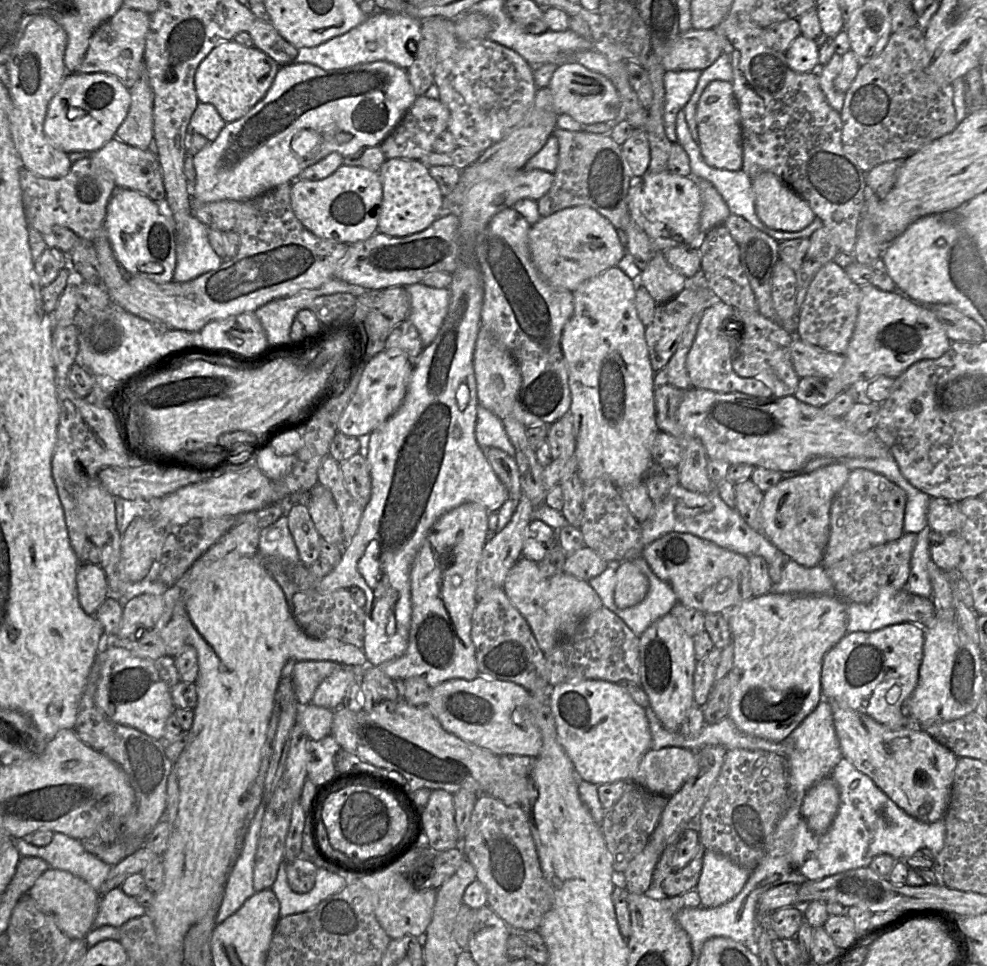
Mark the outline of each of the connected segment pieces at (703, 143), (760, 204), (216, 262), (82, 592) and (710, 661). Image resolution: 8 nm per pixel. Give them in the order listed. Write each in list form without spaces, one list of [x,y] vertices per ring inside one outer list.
[[[715,80],[703,91],[696,105],[698,146],[705,163],[713,168],[737,171],[742,168],[743,148],[740,114],[731,82]]]
[[[762,172],[752,179],[755,209],[769,228],[800,231],[816,218],[807,201],[772,172]]]
[[[194,216],[187,218],[185,222],[175,222],[175,250],[176,250],[176,267],[173,281],[187,282],[193,280],[205,273],[217,270],[223,262],[212,249],[208,240],[209,228],[200,222]]]
[[[80,564],[76,577],[78,600],[88,615],[95,615],[100,605],[109,597],[109,587],[100,565]]]
[[[714,647],[704,658],[696,662],[694,672],[694,703],[704,706],[715,686],[715,673],[722,649]]]

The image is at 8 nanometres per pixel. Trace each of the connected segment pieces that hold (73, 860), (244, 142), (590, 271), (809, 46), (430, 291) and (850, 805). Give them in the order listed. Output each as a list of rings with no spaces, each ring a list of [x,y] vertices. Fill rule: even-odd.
[[[54,832],[50,844],[38,847],[25,839],[15,840],[23,856],[43,859],[52,868],[64,870],[86,881],[98,891],[104,885],[111,866],[87,852],[79,840]]]
[[[385,61],[358,64],[349,68],[332,71],[323,70],[310,63],[293,62],[281,66],[265,96],[243,117],[234,122],[226,123],[213,142],[192,155],[196,180],[195,183],[190,186],[190,197],[193,202],[202,204],[227,200],[237,202],[250,200],[279,185],[295,181],[299,178],[304,169],[319,162],[332,152],[337,152],[342,157],[346,157],[358,152],[364,147],[379,146],[398,125],[405,112],[412,106],[416,98],[417,95],[414,93],[414,90],[409,83],[406,70]]]
[[[574,206],[541,217],[531,225],[529,248],[540,273],[552,284],[574,292],[582,283],[618,264],[626,252],[618,230],[596,210]]]
[[[798,36],[785,53],[788,66],[797,73],[816,72],[819,67],[819,48],[814,40]]]
[[[423,283],[412,284],[406,287],[410,297],[410,311],[408,319],[419,332],[422,344],[428,346],[438,334],[448,312],[450,302],[449,288],[432,288]]]
[[[845,757],[832,769],[830,776],[840,793],[839,810],[830,828],[824,835],[818,836],[801,819],[792,837],[791,863],[807,881],[867,867],[873,858],[881,854],[904,860],[927,848],[936,857],[944,847],[944,818],[934,823],[923,823],[909,816]]]

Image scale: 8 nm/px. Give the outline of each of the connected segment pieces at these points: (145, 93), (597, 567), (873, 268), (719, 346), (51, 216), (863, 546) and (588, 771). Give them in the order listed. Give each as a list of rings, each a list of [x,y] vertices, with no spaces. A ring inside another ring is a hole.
[[[144,71],[129,92],[129,110],[115,137],[141,150],[152,149],[154,97]]]
[[[585,546],[566,556],[564,571],[588,582],[600,575],[608,565],[593,549]]]
[[[880,258],[866,264],[853,261],[843,269],[851,280],[859,286],[873,285],[886,292],[893,292],[896,289],[895,283]]]
[[[714,300],[703,311],[694,342],[687,355],[686,368],[692,386],[719,393],[741,392],[751,397],[769,398],[772,391],[762,380],[756,377],[740,377],[732,368],[732,357],[739,335],[739,312],[720,300]]]
[[[90,155],[71,164],[68,174],[58,179],[40,177],[21,167],[19,181],[25,217],[30,228],[44,234],[53,226],[66,227],[78,237],[93,241],[103,226],[106,206],[115,187],[112,175],[97,166]]]
[[[863,468],[850,471],[831,505],[830,536],[821,565],[829,568],[856,553],[901,538],[905,506],[905,491],[884,476]]]
[[[596,679],[554,686],[550,705],[558,739],[580,780],[595,785],[631,781],[644,754],[651,749],[645,710],[618,684]]]

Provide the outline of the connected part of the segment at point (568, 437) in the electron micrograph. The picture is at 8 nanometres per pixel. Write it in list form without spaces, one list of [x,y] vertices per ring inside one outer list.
[[[567,412],[560,419],[549,425],[547,440],[553,460],[569,459],[575,453],[573,416]]]

